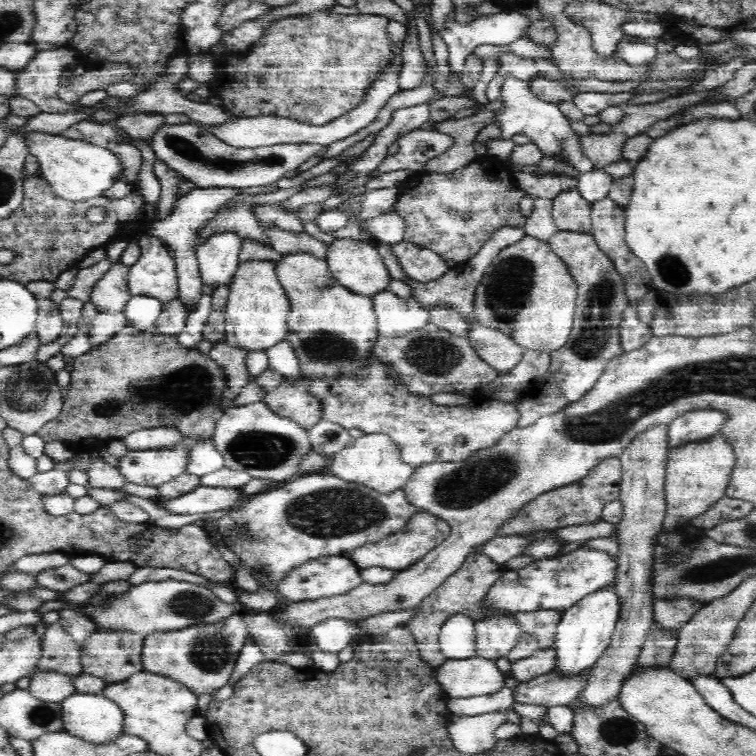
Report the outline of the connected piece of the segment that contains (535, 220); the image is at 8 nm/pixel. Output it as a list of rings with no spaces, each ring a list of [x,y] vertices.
[[[534,198],[533,210],[526,218],[526,226],[523,227],[528,236],[547,242],[558,232],[552,214],[552,202],[552,199]]]

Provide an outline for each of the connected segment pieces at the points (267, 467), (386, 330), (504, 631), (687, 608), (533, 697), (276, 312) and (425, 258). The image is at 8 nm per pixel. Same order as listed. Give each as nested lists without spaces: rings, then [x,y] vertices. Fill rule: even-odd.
[[[262,402],[225,408],[213,434],[213,445],[223,456],[225,466],[235,471],[246,471],[252,478],[266,478],[286,482],[298,477],[298,465],[303,454],[312,451],[306,429],[294,421],[272,412]]]
[[[387,289],[372,297],[377,314],[378,334],[401,337],[429,322],[429,309],[412,298],[398,298]]]
[[[489,617],[476,624],[476,655],[490,661],[504,658],[524,631],[511,617]]]
[[[656,600],[653,604],[654,626],[682,628],[703,606],[698,600]]]
[[[584,670],[574,676],[561,676],[551,671],[542,677],[520,682],[512,692],[513,701],[520,704],[538,704],[545,707],[566,705],[580,698],[580,692],[590,679],[590,670]]]
[[[264,260],[241,263],[228,286],[229,297],[225,309],[225,341],[234,348],[252,353],[266,350],[287,338],[290,314],[289,295],[278,280],[273,262]]]
[[[409,242],[392,244],[395,258],[399,258],[405,275],[420,282],[430,282],[449,272],[450,268],[433,250],[423,249]]]

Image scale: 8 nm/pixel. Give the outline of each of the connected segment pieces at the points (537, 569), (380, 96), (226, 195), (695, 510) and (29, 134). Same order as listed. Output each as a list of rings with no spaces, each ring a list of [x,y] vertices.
[[[598,548],[576,549],[565,555],[537,559],[518,570],[507,569],[494,586],[490,587],[490,608],[528,614],[535,611],[556,610],[560,614],[569,610],[582,598],[608,586],[617,577],[617,563],[610,554]]]
[[[389,20],[386,32],[391,42],[392,58],[389,65],[379,74],[379,77],[372,84],[366,92],[364,100],[354,108],[336,118],[333,122],[323,124],[323,126],[313,126],[306,122],[297,122],[290,118],[283,118],[282,116],[274,115],[258,115],[252,118],[239,118],[228,120],[228,122],[214,124],[214,126],[207,126],[207,124],[198,122],[198,127],[206,129],[209,134],[216,136],[225,144],[234,146],[235,148],[260,148],[262,146],[274,146],[276,144],[316,144],[322,147],[331,146],[332,142],[338,141],[356,132],[366,128],[368,124],[374,122],[377,118],[378,111],[396,94],[401,90],[398,82],[398,74],[402,70],[402,48],[404,40],[406,40],[406,25]]]
[[[197,187],[194,191],[183,195],[174,204],[170,214],[166,218],[157,219],[148,230],[148,234],[160,239],[162,244],[168,248],[173,260],[176,260],[176,273],[178,277],[179,299],[189,308],[190,312],[196,308],[198,300],[202,298],[201,273],[197,262],[197,234],[198,231],[220,210],[221,205],[228,203],[231,199],[242,194],[238,189],[212,188],[202,189]]]
[[[720,434],[708,441],[694,445],[684,445],[669,453],[665,472],[666,514],[663,530],[677,530],[689,524],[693,518],[700,517],[706,510],[725,497],[730,484],[736,455],[733,446]]]
[[[8,128],[11,136],[20,136],[27,143],[30,155],[36,156],[41,176],[53,188],[54,194],[64,199],[86,200],[104,194],[120,181],[122,164],[118,156],[106,148],[84,140],[73,140],[63,135],[29,131],[29,128]]]

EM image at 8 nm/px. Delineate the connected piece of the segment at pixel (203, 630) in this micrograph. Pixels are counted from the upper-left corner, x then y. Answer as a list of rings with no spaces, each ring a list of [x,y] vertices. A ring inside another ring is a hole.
[[[234,614],[215,624],[153,633],[145,636],[142,665],[146,672],[172,678],[198,695],[212,694],[229,684],[238,655],[249,638],[244,614]]]

